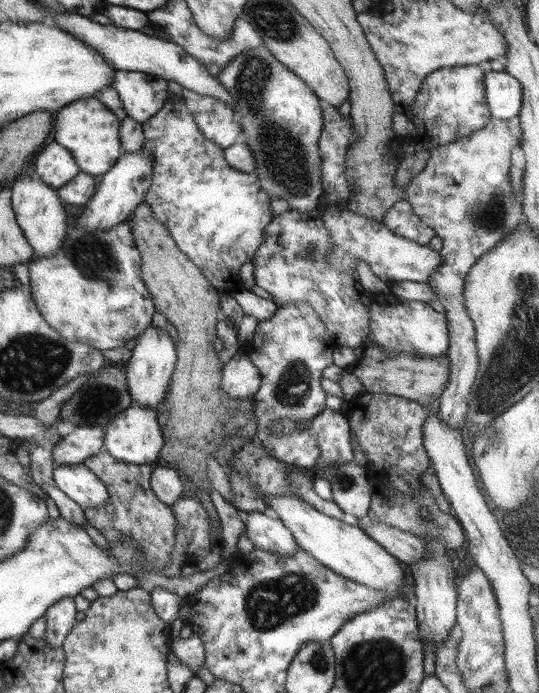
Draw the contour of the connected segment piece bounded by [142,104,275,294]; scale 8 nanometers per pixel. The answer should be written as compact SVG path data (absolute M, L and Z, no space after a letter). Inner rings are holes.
M166 104L153 118L146 120L142 128L145 137L143 148L152 152L154 159L152 186L148 188L144 201L149 204L155 218L166 225L178 249L188 255L212 286L227 294L243 291L246 288L240 278L240 269L247 262L253 262L266 225L275 218L270 209L270 196L262 190L255 174L240 172L226 162L224 149L202 135L188 112L172 110Z

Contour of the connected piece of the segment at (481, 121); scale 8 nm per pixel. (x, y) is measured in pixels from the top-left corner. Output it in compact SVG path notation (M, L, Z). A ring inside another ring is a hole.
M480 65L446 67L435 70L422 84L414 105L404 110L416 131L424 126L424 136L430 138L430 145L444 146L460 138L482 130L492 120L486 103L484 89L485 72Z

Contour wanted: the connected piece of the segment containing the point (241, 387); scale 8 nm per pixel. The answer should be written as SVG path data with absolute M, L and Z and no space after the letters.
M241 350L221 370L221 387L232 398L251 399L260 388L261 374Z

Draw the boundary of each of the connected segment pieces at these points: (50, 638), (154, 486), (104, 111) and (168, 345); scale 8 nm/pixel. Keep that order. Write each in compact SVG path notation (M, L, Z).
M64 598L46 610L46 634L44 639L50 647L62 646L64 639L77 624L76 614L78 610L73 598Z
M158 466L151 472L150 488L160 501L172 506L184 492L184 478L176 467Z
M86 98L64 106L56 114L54 141L66 148L74 157L82 172L96 177L106 174L123 156L119 138L120 120L96 98Z
M152 324L146 327L146 330L142 331L136 338L132 358L128 361L125 372L128 391L132 395L132 404L140 407L150 407L150 409L158 412L160 401L166 397L176 361L177 348L168 333Z

